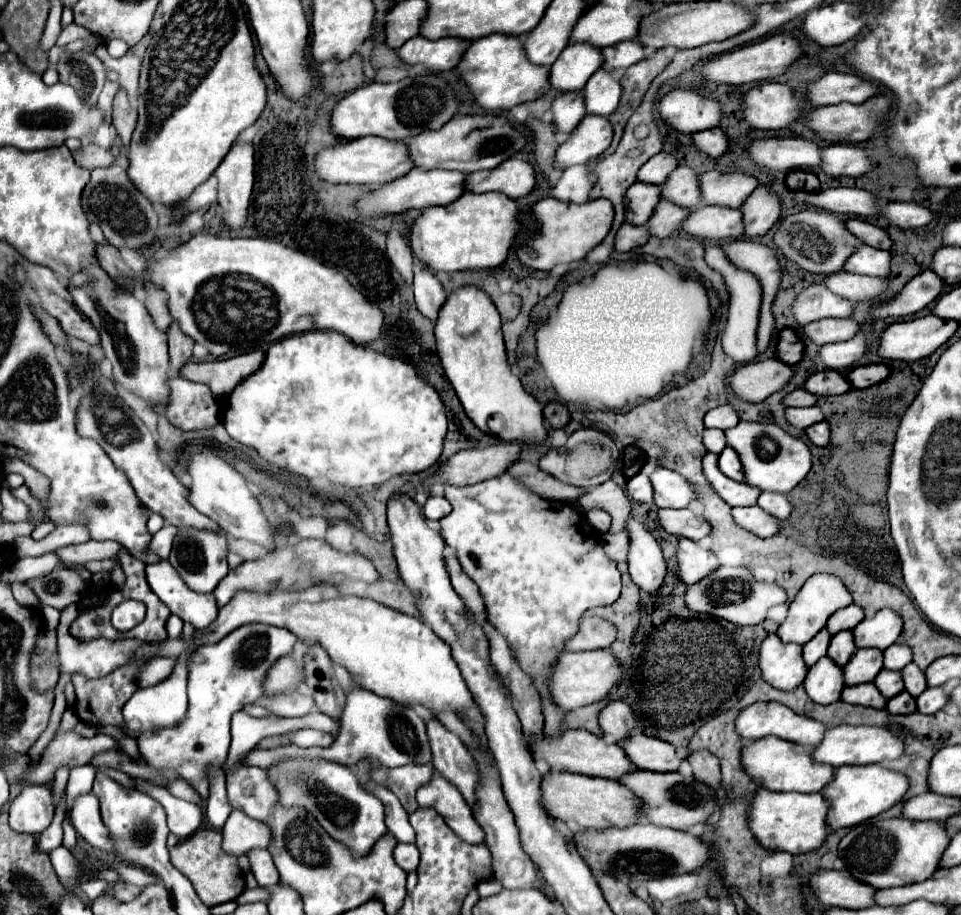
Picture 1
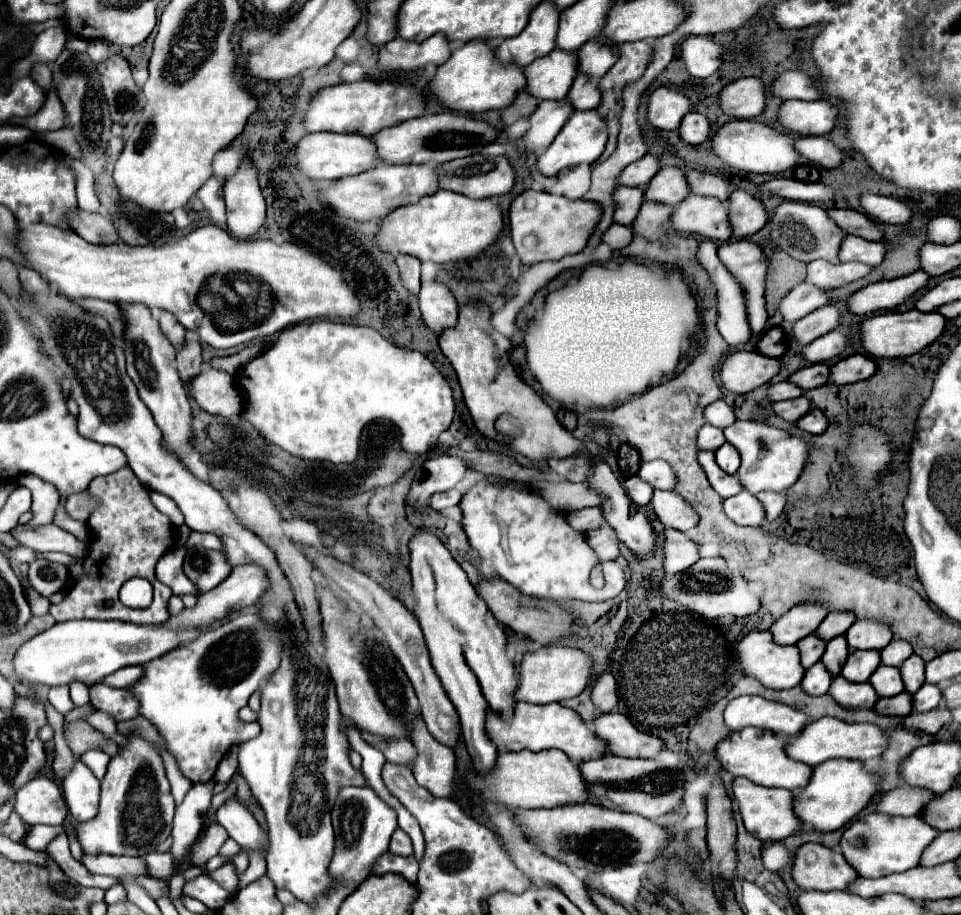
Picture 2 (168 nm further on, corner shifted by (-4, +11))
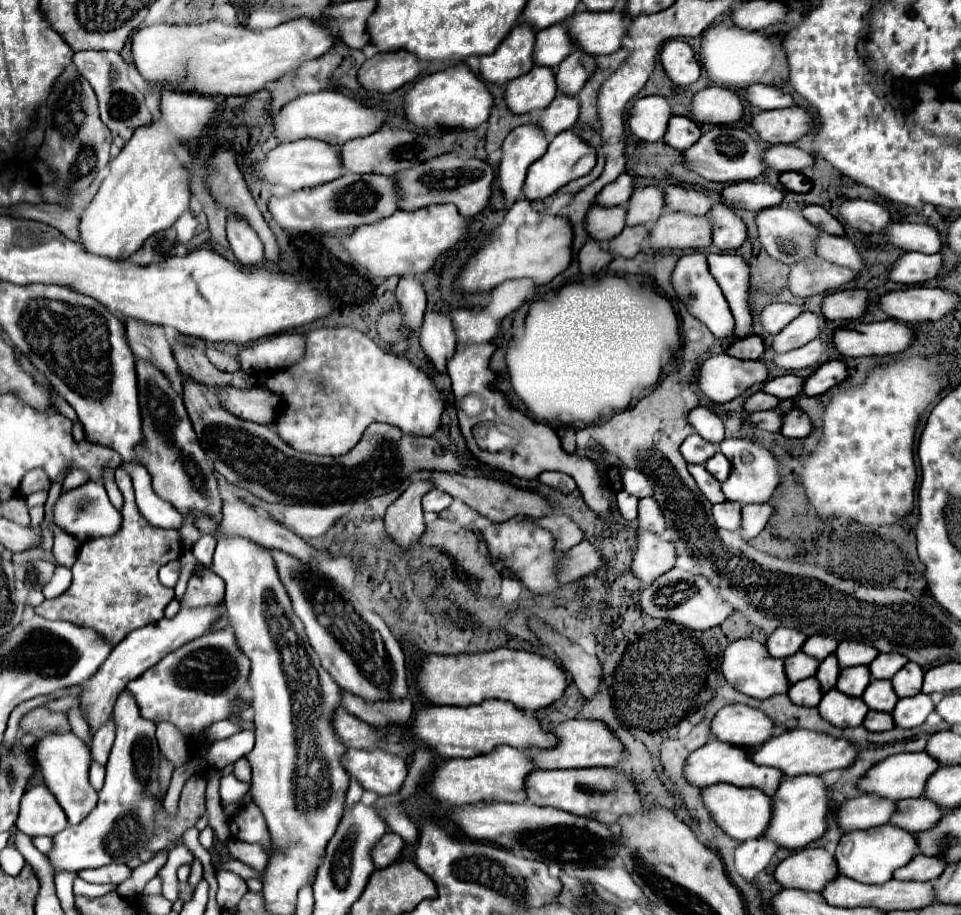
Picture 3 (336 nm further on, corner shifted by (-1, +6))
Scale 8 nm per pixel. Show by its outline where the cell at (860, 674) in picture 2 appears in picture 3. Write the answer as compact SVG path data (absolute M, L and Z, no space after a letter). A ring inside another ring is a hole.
M855 666L855 668L843 668L837 680L837 690L849 696L859 698L863 694L863 690L869 686L871 682L871 674L867 666Z

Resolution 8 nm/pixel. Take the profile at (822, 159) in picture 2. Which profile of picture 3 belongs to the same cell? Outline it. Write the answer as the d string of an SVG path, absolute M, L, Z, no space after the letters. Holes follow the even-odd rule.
M777 144L777 146L769 146L763 152L763 162L767 168L777 172L791 172L791 170L799 172L807 166L813 166L815 158L793 144Z

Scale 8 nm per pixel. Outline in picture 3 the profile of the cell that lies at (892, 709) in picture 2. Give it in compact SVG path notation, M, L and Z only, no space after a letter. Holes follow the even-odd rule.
M867 712L863 726L869 732L885 732L885 730L891 730L895 724L893 724L891 714L887 712Z

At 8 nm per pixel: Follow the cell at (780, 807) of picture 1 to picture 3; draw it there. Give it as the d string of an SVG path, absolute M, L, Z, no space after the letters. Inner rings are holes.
M713 784L701 790L703 806L707 808L711 820L731 838L745 842L751 838L759 838L769 824L769 796L759 792L757 788L737 788L733 784Z

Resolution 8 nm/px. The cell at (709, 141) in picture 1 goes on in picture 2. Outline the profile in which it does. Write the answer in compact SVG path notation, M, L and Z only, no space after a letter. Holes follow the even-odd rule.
M690 113L680 125L680 137L690 145L702 145L710 139L710 121L702 113Z

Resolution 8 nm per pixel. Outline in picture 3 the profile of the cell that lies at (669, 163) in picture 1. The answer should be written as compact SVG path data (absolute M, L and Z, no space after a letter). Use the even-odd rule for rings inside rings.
M621 174L615 182L607 184L595 198L597 206L625 206L625 202L631 198L633 192L633 180L629 174Z

